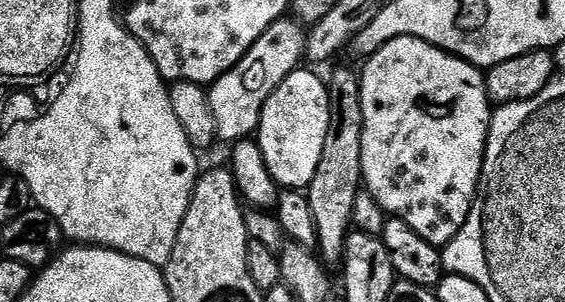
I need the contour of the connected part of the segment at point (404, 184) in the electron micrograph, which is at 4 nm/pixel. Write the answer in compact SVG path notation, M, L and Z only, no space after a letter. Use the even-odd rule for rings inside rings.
M413 36L394 38L390 42L379 45L377 51L364 64L364 72L359 73L360 93L362 94L362 181L366 191L382 206L382 210L388 213L389 217L406 222L426 242L437 246L450 243L462 230L466 218L472 209L474 198L480 187L480 175L484 165L484 151L488 145L488 127L492 125L493 105L490 103L488 88L484 84L485 73L477 68L475 64L467 64L459 56L451 56L449 52L442 51L424 40Z

